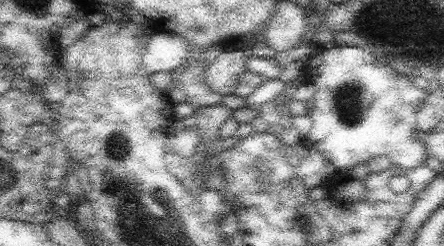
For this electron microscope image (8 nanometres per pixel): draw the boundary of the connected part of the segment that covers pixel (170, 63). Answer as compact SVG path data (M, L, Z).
M157 33L147 45L141 65L147 73L165 74L166 71L181 69L185 53L187 41L183 41L178 33Z

